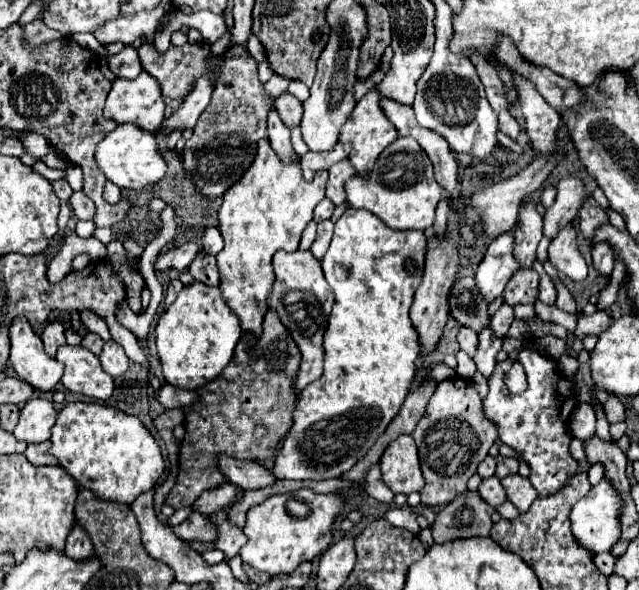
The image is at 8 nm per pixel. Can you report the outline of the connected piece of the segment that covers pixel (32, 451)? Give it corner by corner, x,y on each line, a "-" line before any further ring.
44,441
44,443
38,443
38,445
28,445
24,455
34,465
58,465
56,457
52,457
48,449
50,449
50,441

